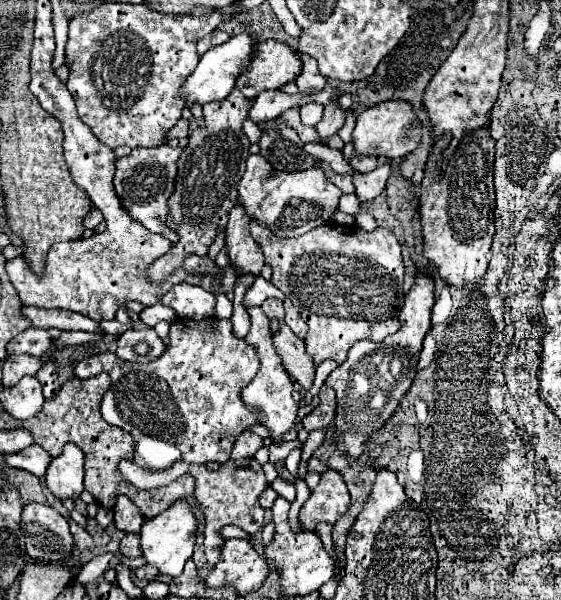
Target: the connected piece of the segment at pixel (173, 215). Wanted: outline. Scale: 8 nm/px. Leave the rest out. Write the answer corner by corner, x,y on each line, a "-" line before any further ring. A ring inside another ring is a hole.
233,89
227,99
203,105
203,125
189,135
189,143
177,161
177,183
169,197
167,223
177,231
179,241
171,245
169,253
155,259
147,267
149,283
165,283
173,271
181,267
187,255
207,255
219,231
225,231
229,211
237,205
237,183
243,177
245,161
249,157
249,139
243,135
243,121
251,109
251,101

